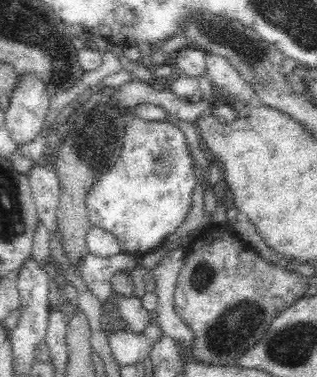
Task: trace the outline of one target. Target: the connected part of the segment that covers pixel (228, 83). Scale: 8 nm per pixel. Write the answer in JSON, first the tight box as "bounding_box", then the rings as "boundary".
{"bounding_box":[205,52,256,105],"boundary":[[[209,52],[205,56],[205,61],[207,74],[212,79],[212,83],[221,86],[227,94],[237,97],[240,105],[243,103],[256,104],[253,101],[254,93],[252,87],[247,81],[243,81],[237,69],[225,57]]]}

